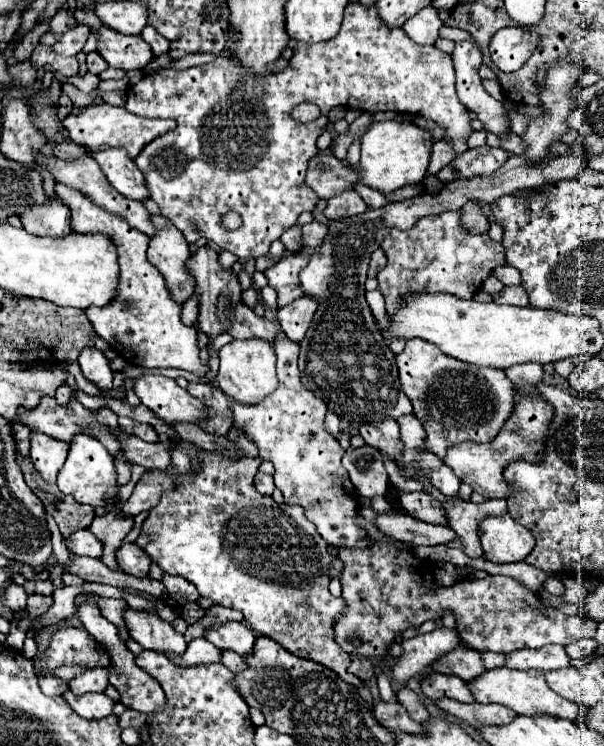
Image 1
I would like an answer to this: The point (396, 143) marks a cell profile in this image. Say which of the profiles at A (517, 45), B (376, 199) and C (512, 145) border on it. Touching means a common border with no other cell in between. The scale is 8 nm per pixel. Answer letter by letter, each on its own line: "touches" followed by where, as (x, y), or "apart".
A: apart
B: touches (373, 188)
C: apart

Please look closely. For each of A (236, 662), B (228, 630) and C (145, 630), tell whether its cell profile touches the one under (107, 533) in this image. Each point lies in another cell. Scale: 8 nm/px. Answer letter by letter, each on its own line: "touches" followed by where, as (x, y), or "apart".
A: apart
B: apart
C: apart

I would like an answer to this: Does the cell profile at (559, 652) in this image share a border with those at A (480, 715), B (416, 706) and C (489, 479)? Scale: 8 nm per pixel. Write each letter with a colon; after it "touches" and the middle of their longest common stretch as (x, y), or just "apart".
A: apart
B: apart
C: apart

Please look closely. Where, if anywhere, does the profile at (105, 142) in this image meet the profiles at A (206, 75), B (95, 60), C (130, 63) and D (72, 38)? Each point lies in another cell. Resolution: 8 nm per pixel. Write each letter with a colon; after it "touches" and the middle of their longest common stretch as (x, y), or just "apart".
A: touches (151, 117)
B: apart
C: apart
D: apart

